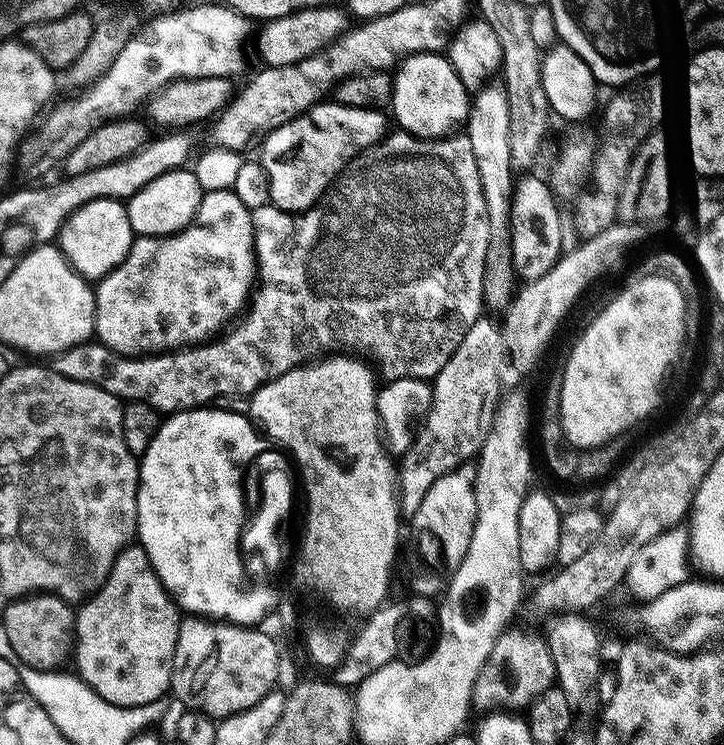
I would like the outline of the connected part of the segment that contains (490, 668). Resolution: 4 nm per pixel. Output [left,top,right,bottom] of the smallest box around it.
[472,627,556,714]

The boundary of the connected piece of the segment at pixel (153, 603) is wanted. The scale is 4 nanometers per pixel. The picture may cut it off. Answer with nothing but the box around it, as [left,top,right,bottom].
[74,548,181,706]

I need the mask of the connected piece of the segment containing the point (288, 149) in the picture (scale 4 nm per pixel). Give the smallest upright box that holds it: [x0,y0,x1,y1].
[258,102,384,214]

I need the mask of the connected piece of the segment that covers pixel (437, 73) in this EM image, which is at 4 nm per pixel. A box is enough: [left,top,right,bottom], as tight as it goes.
[390,52,470,140]

